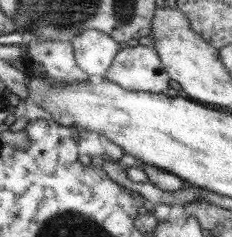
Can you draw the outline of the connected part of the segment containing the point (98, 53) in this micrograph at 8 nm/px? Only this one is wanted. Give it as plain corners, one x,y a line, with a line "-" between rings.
85,29
77,33
70,43
77,67
87,76
101,75
104,77
113,57
121,49
119,43
97,29

